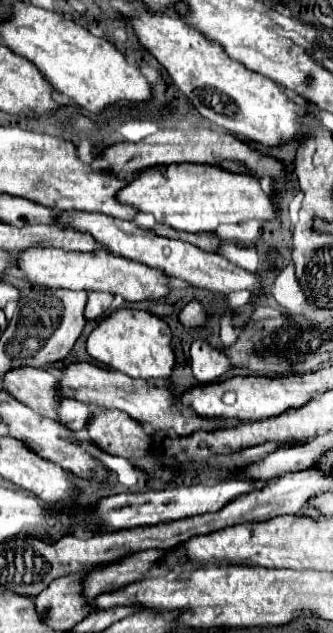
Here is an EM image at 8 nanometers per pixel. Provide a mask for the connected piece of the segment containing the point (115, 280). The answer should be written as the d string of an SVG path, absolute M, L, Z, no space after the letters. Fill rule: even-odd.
M27 248L17 256L17 268L25 274L31 284L45 288L69 288L69 290L101 290L115 296L123 296L129 302L153 300L169 294L165 274L145 264L113 256L107 250L93 252L65 252L59 248Z

